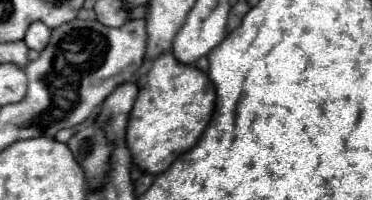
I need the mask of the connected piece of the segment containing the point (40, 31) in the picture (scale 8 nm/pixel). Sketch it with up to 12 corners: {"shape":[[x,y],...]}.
{"shape":[[37,21],[25,33],[29,49],[43,51],[49,43],[51,29]]}

